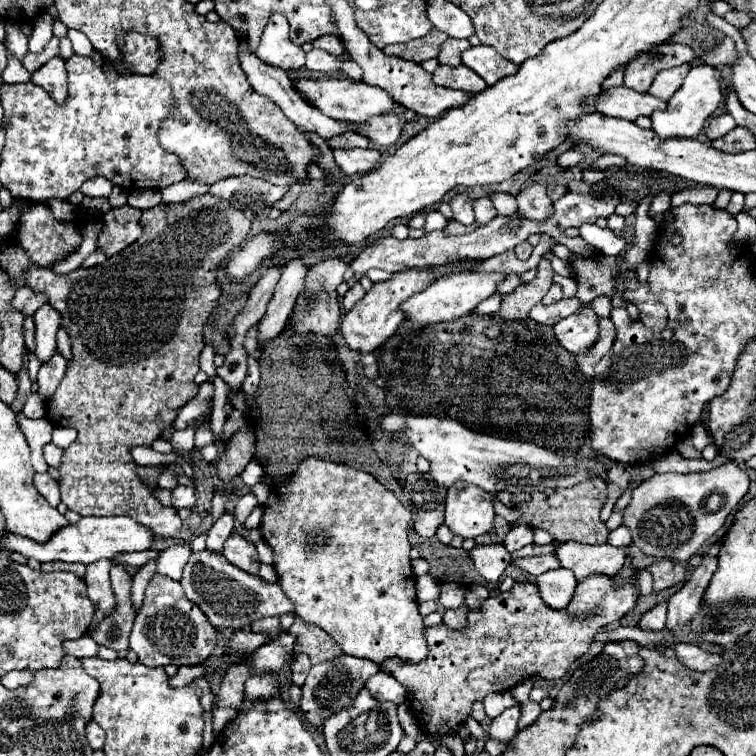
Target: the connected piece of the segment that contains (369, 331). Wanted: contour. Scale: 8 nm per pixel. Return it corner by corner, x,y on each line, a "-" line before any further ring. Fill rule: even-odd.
407,268
401,272
395,272
389,280
375,282
373,288
341,320
341,334
347,342
347,346
357,352
373,352
389,336
393,336
395,330
399,328
399,324
405,320
405,312
401,310
401,304
409,296
413,296
413,294
425,290
429,284
433,284
433,280
437,278
435,270
437,268

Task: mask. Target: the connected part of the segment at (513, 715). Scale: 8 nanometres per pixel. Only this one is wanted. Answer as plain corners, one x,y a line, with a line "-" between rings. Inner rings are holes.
507,708
503,714
499,714
491,722
489,736
499,742
509,742
517,734
517,722
519,722
519,708

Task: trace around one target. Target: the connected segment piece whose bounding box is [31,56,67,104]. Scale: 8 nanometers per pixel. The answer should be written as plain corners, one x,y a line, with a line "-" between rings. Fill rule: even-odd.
55,56
49,62
45,62
39,70
33,72
31,78
35,84
45,88
57,102
65,102
67,98
67,76
65,76
65,64
63,58

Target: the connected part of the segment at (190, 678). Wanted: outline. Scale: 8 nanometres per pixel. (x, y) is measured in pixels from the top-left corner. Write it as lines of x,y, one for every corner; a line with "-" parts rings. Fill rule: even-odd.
197,664
197,666
181,666
177,676
171,678
171,684
173,686
187,686
187,684
193,684
197,678
203,678
207,672
207,666
205,664

